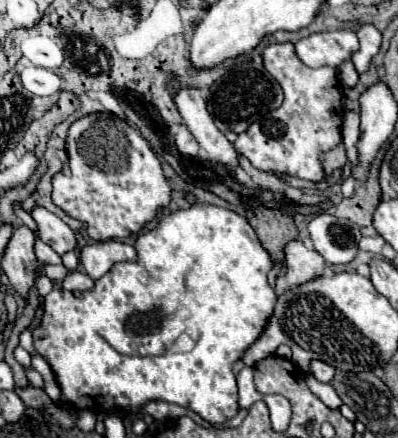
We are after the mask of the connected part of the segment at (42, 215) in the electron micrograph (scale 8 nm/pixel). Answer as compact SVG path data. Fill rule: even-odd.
M36 207L32 211L32 217L40 227L40 239L44 243L48 243L58 255L64 255L64 253L76 249L76 245L78 245L76 233L60 217L56 217L54 213L50 213L42 207Z

